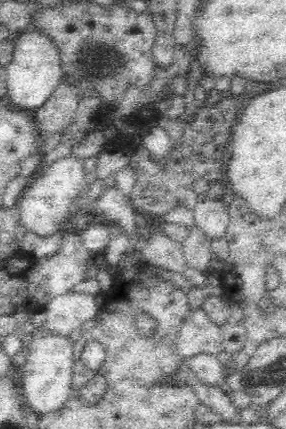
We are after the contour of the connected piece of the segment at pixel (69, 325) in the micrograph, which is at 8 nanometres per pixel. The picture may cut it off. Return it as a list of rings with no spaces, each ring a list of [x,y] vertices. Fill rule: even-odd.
[[[67,291],[47,303],[46,327],[60,333],[76,334],[78,328],[92,319],[101,306],[101,299],[86,292]]]

